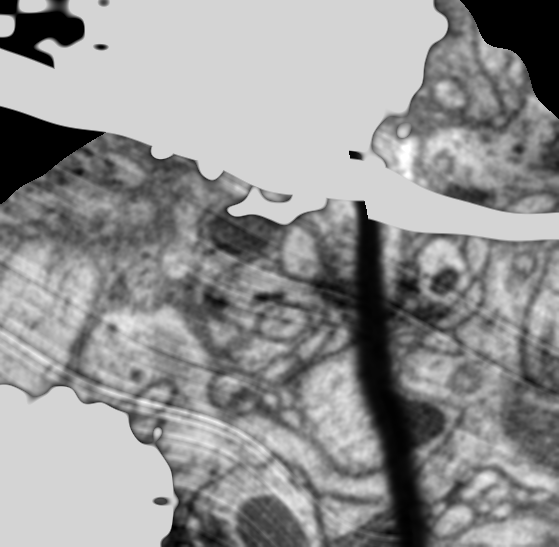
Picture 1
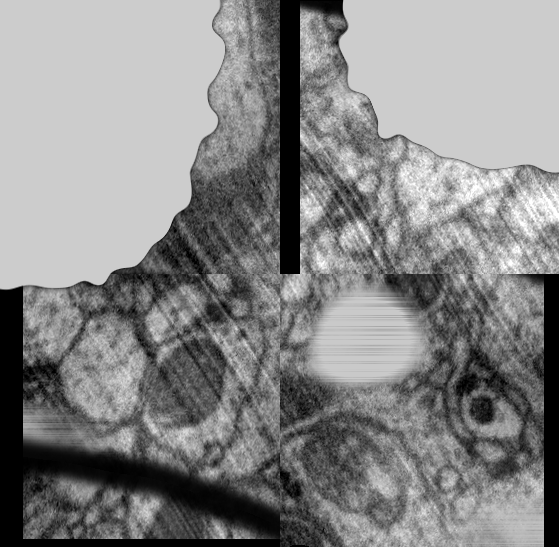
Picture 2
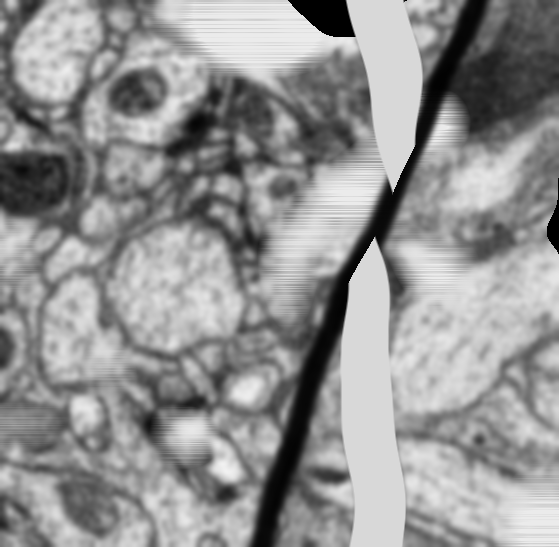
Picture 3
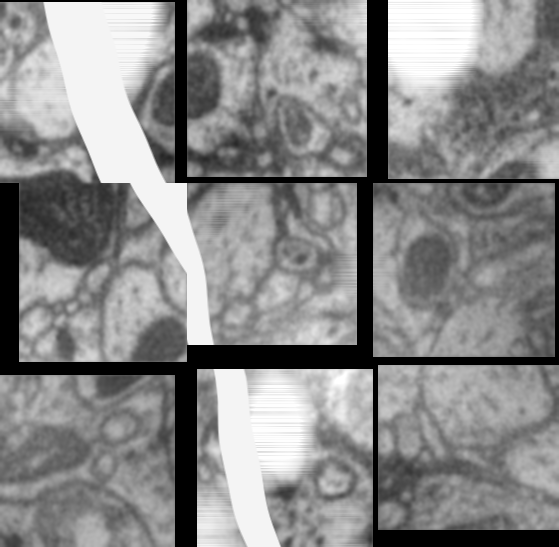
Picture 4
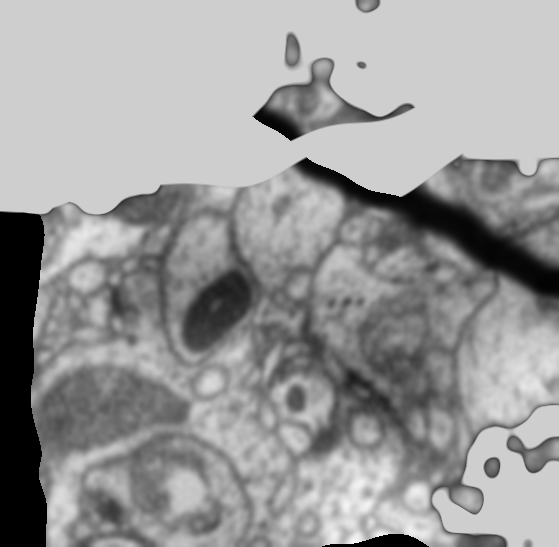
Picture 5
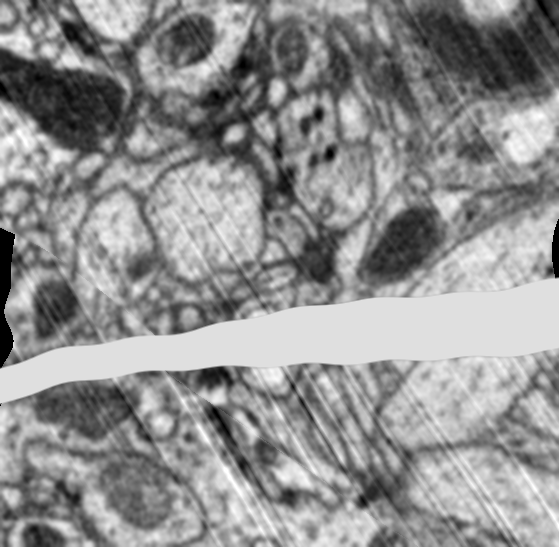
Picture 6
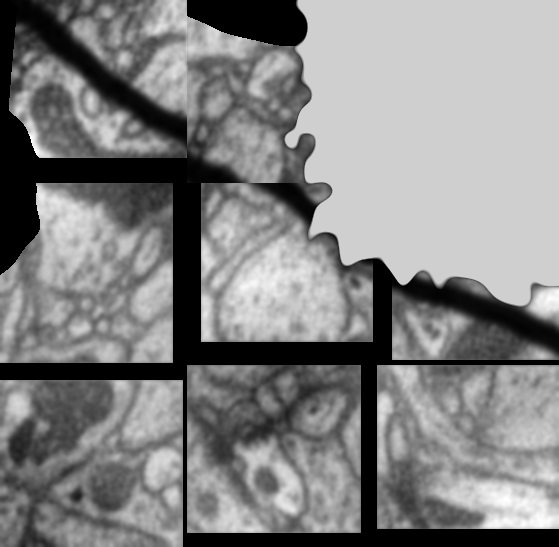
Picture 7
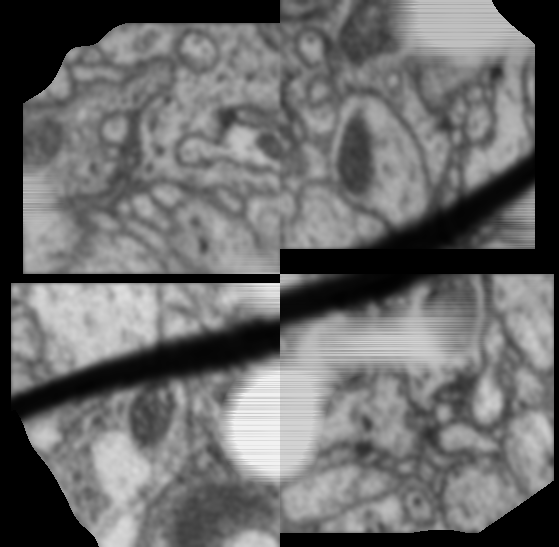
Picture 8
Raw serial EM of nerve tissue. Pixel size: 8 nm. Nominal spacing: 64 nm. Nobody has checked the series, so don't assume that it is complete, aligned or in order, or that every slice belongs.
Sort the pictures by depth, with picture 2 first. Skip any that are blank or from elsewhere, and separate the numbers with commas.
2, 1, 5, 4, 8, 6, 3, 7

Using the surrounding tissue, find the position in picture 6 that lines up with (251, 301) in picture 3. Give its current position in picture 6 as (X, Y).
(271, 242)

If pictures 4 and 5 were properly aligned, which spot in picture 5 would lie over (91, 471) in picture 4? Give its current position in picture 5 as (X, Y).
(186, 427)

